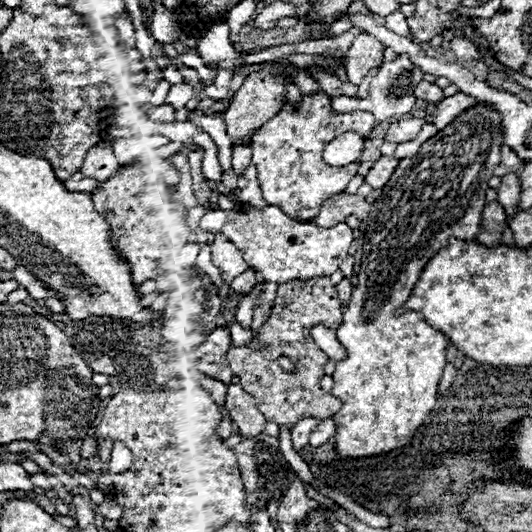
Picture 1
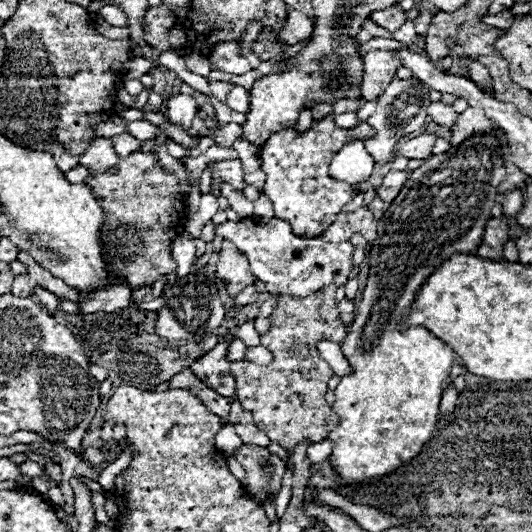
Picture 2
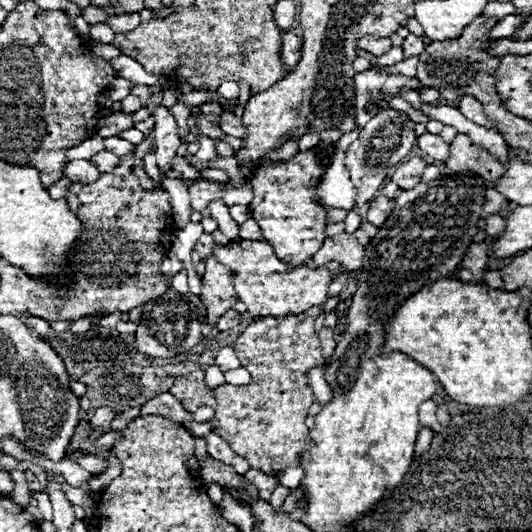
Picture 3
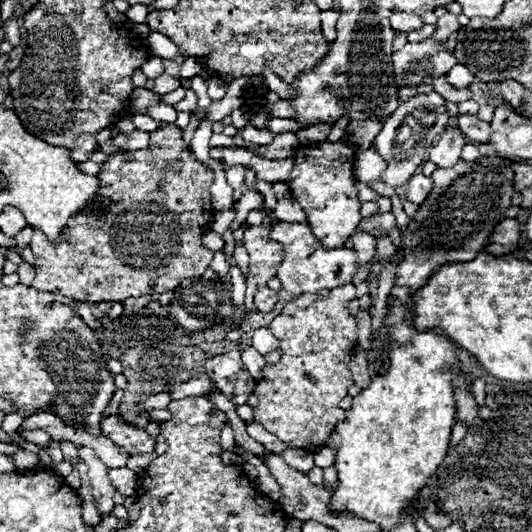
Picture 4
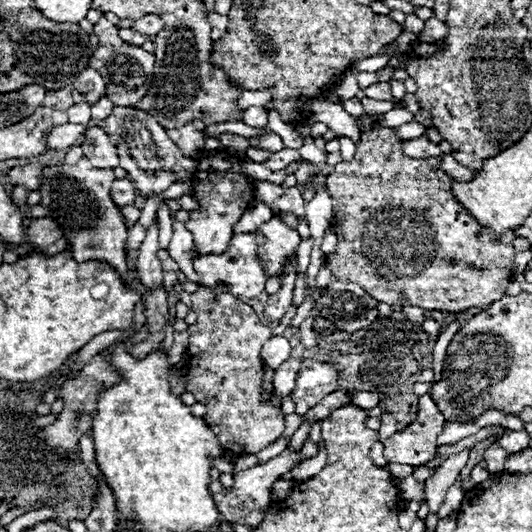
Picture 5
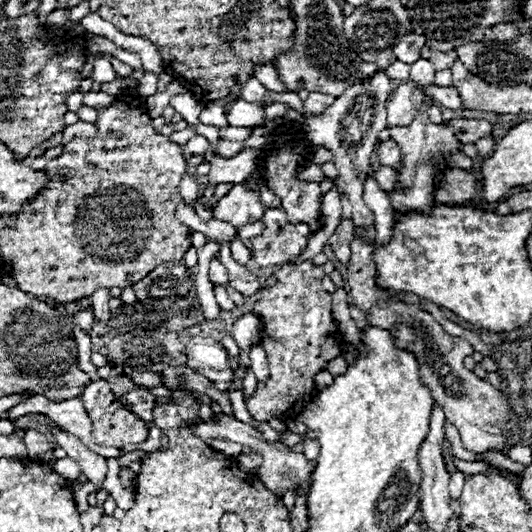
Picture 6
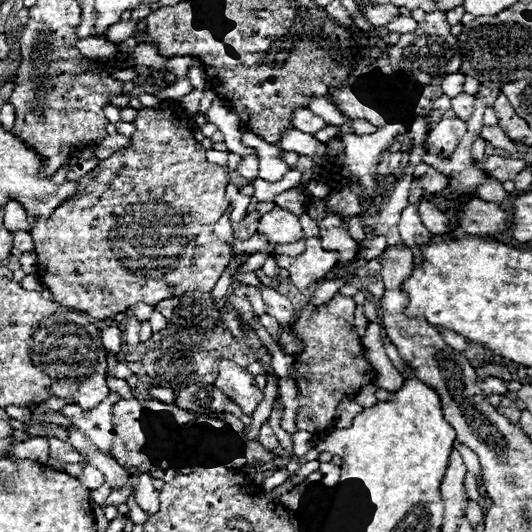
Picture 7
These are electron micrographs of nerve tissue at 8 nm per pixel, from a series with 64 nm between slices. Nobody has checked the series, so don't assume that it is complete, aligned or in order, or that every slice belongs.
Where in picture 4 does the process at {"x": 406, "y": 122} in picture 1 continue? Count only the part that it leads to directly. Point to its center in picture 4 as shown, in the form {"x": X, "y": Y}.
{"x": 448, "y": 152}

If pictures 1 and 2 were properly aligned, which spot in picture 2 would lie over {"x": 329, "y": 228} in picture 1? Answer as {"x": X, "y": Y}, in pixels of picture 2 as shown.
{"x": 335, "y": 242}

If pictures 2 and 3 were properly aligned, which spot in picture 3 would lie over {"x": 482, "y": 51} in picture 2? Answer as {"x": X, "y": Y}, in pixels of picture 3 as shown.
{"x": 471, "y": 79}

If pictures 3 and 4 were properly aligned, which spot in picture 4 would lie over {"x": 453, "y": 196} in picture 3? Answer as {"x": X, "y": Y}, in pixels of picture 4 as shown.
{"x": 490, "y": 173}

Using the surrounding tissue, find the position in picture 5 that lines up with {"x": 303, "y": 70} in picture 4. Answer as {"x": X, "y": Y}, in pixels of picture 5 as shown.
{"x": 244, "y": 75}

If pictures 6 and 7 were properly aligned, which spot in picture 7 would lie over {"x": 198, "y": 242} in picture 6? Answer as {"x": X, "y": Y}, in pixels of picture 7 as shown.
{"x": 232, "y": 262}

